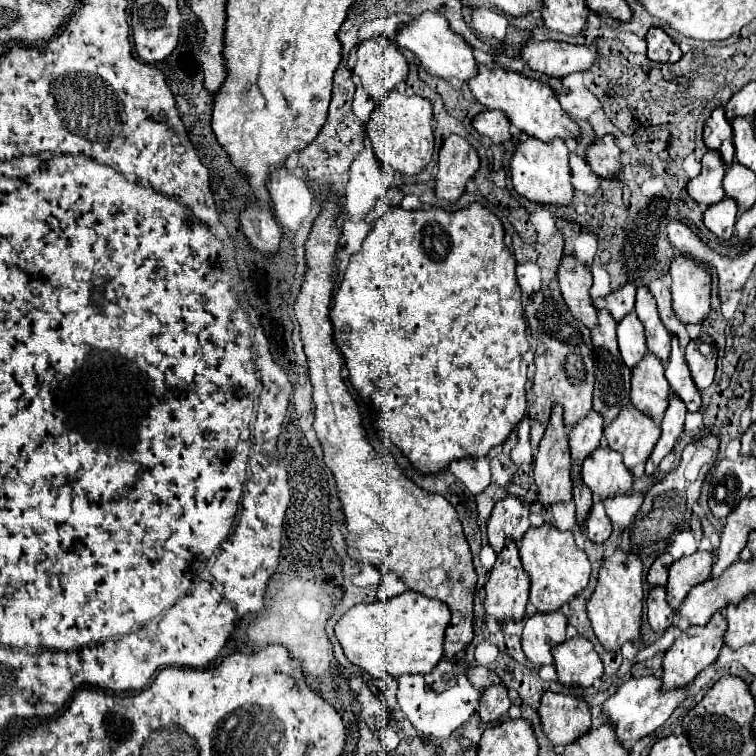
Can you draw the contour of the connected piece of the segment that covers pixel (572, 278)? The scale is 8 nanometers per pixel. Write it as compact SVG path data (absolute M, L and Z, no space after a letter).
M564 256L558 264L558 282L566 306L574 318L588 328L596 328L596 308L592 306L590 268L580 264L574 256Z

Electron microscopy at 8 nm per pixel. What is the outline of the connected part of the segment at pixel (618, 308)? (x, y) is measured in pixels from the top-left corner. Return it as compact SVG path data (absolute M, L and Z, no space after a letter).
M624 284L622 288L610 292L604 298L596 298L594 306L596 308L606 308L612 318L618 322L624 318L624 314L630 314L634 310L634 298L636 298L636 286L634 284Z

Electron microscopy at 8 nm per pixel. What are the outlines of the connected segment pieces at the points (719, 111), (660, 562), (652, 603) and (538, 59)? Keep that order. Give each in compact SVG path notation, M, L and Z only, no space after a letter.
M716 106L710 114L710 118L704 122L704 144L712 150L718 150L726 164L732 164L732 160L734 160L732 128L724 116L722 106Z
M668 552L660 554L654 560L654 564L650 566L650 570L648 570L648 576L646 576L648 584L652 584L652 586L664 586L666 580L668 580L668 568L670 568L672 562L674 562L674 558Z
M652 588L646 598L646 606L648 606L648 622L654 632L662 632L672 624L674 610L666 602L664 588Z
M530 40L522 48L522 60L532 68L542 74L554 76L554 78L564 78L574 72L586 72L596 58L598 50L594 44L582 44L582 46L572 46L566 42L538 42Z

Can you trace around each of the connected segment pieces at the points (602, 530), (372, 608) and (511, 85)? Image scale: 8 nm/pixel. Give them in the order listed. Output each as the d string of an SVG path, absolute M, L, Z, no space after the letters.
M594 502L592 504L592 510L586 518L586 536L588 540L596 542L596 544L602 544L612 532L612 524L610 524L610 518L606 516L604 512L604 504L602 502Z
M412 590L390 600L358 604L336 622L336 638L342 644L350 664L362 668L374 678L386 674L428 674L442 658L444 630L450 622L450 610L444 602L414 594Z
M478 64L476 78L470 78L466 86L476 102L486 106L488 110L502 110L508 116L508 120L528 136L546 142L552 138L578 138L580 134L576 122L562 110L554 90L538 80L510 72L500 64L496 64L494 70L490 70L486 64Z

